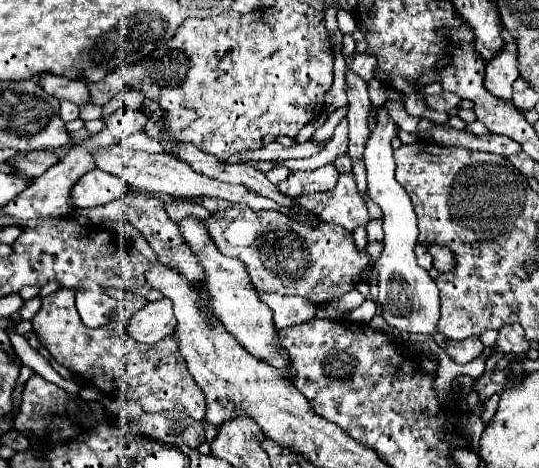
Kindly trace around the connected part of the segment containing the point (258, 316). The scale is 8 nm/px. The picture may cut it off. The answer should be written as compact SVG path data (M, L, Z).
M188 216L178 226L180 226L180 232L182 232L186 244L190 246L190 250L198 256L198 260L204 266L206 280L204 280L202 288L198 288L198 292L204 292L204 294L210 296L210 306L212 306L214 316L224 324L224 328L232 336L236 336L240 340L240 344L248 352L252 352L254 356L258 356L264 362L272 364L274 368L278 368L282 372L284 378L288 378L290 376L290 362L282 354L280 346L274 342L276 326L272 322L272 310L266 304L260 302L258 292L254 290L242 262L238 262L236 258L228 258L228 256L220 254L220 250L212 244L212 238L208 236L206 226L198 218Z

